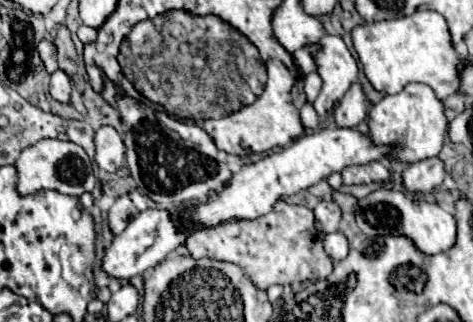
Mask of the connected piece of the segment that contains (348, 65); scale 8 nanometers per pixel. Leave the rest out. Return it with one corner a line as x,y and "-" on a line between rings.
327,35
319,43
323,47
313,57
317,72
323,79
323,87
319,97
313,101
313,107
319,117
325,117
327,111
333,109
335,101
339,101
357,79
357,61
341,37

